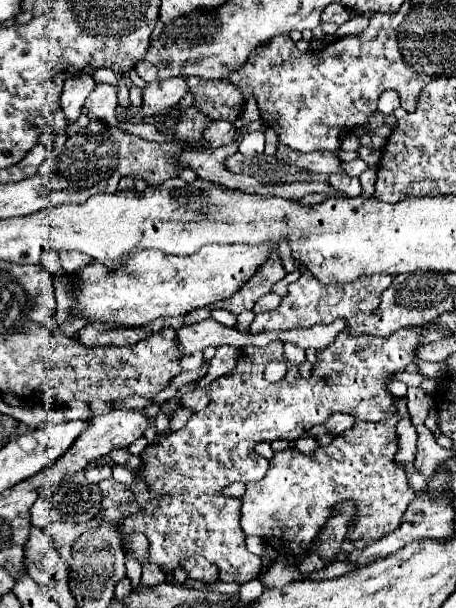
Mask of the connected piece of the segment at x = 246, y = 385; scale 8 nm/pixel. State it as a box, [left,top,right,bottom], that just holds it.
[100,328,420,582]

